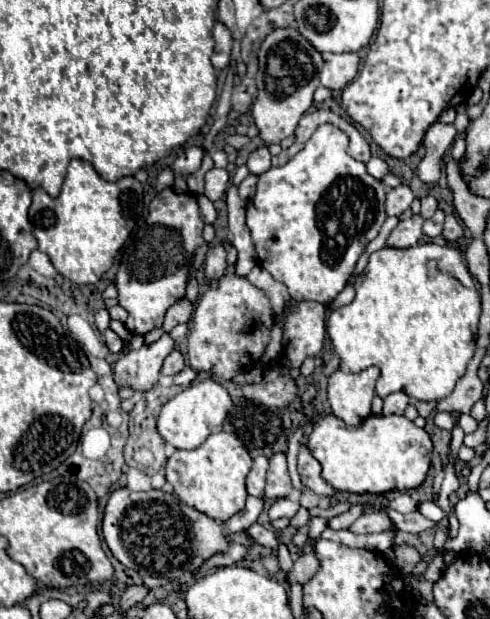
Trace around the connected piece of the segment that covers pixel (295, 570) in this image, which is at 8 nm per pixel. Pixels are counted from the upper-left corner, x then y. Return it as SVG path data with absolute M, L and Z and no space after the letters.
M300 554L300 558L294 562L292 570L286 572L286 582L292 586L292 584L302 584L312 580L316 570L320 570L320 560L316 558L316 554Z

